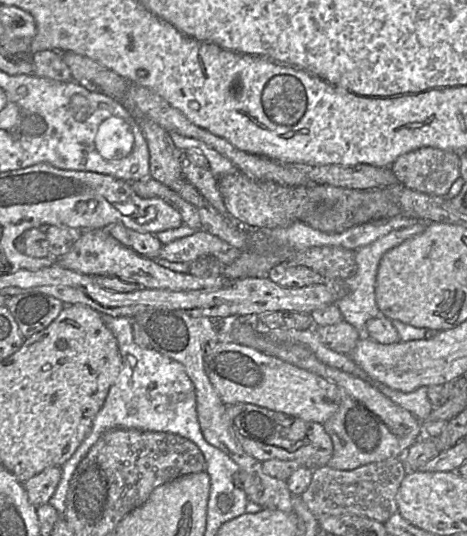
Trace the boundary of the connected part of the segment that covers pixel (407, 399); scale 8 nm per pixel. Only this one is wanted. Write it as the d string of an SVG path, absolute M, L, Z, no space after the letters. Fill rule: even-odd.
M371 380L368 383L376 387L394 403L411 412L420 421L425 420L434 409L427 397L428 387L422 386L412 392L405 393L394 390L376 380Z

